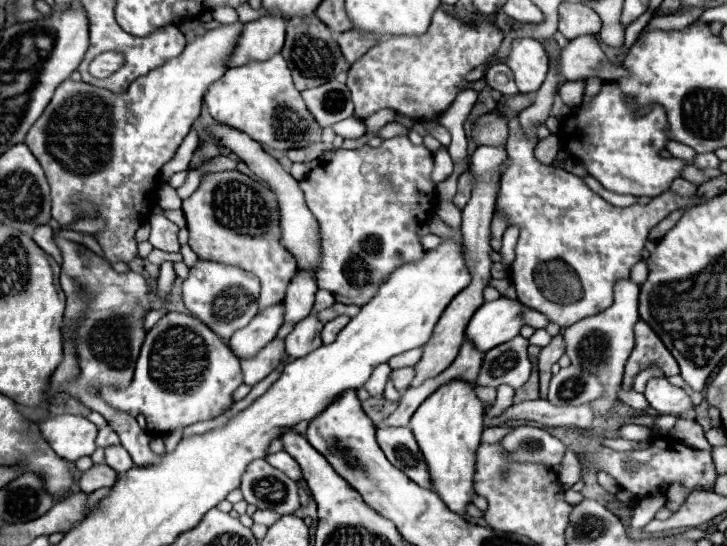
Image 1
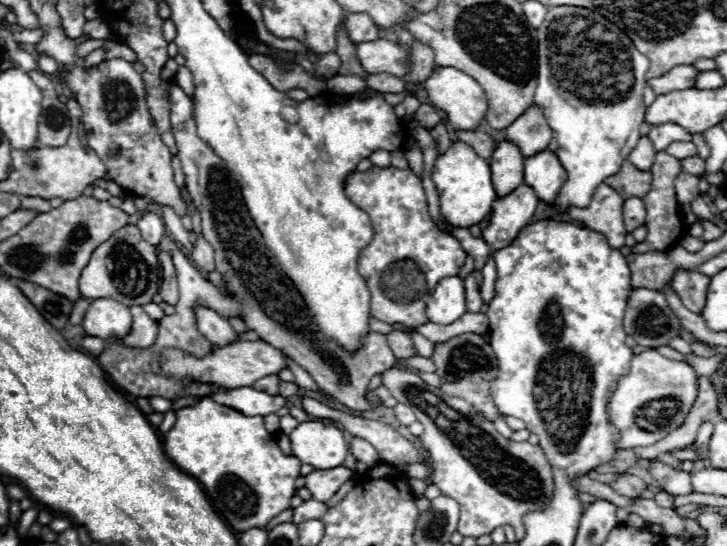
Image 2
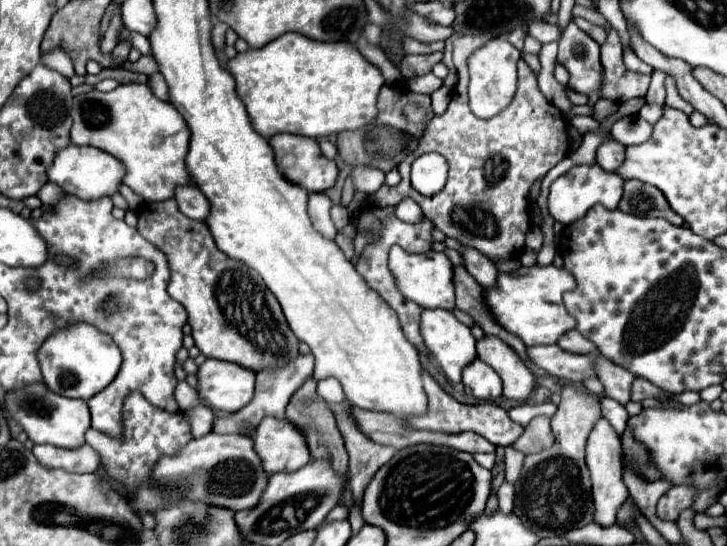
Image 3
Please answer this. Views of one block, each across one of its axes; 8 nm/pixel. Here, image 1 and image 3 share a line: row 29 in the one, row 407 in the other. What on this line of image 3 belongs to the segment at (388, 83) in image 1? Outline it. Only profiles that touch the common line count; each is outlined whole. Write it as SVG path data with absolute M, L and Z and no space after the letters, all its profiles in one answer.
M428 372L422 374L422 382L424 382L424 390L428 394L428 414L424 414L420 418L404 418L406 424L412 426L412 428L416 428L416 430L434 430L434 432L448 432L448 434L472 430L472 432L484 436L488 442L492 442L496 446L508 446L508 444L512 444L522 434L522 430L524 430L520 424L512 422L508 418L508 412L504 408L500 408L498 404L492 404L492 402L484 402L484 404L478 404L478 406L460 404L452 396L448 396L434 382L434 378Z

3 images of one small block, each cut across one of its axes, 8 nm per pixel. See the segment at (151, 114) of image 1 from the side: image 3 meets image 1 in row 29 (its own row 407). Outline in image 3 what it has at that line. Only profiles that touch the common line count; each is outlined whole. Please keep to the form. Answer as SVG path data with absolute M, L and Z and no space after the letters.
M206 360L198 372L198 394L218 410L238 412L254 398L256 374L234 362Z

